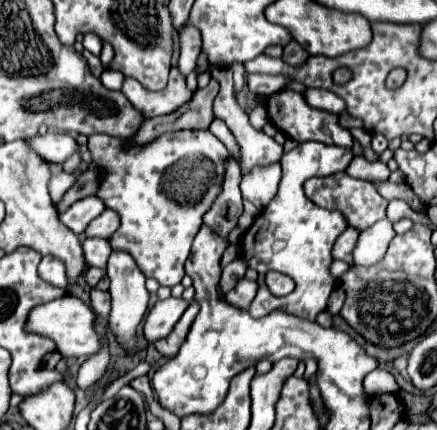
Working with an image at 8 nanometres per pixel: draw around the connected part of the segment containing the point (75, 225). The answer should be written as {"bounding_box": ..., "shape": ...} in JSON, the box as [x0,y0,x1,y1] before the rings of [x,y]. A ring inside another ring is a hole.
{"bounding_box":[60,195,104,235],"shape":[[[90,195],[90,197],[76,201],[76,205],[72,205],[68,211],[64,211],[64,215],[60,215],[60,223],[66,225],[72,233],[80,235],[80,233],[84,233],[86,225],[94,217],[98,217],[102,211],[104,211],[104,205],[100,205],[100,201],[96,201]]]}

